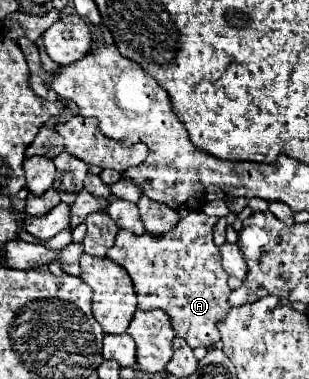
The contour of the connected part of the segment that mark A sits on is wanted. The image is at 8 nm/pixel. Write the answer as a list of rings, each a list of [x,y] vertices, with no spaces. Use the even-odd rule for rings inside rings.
[[[189,210],[175,228],[165,234],[135,236],[129,230],[119,230],[107,258],[123,266],[135,284],[137,308],[161,308],[169,314],[177,336],[183,336],[191,348],[213,346],[219,340],[217,320],[231,308],[227,298],[229,274],[223,272],[219,248],[213,244],[213,226],[217,218],[201,210]]]

